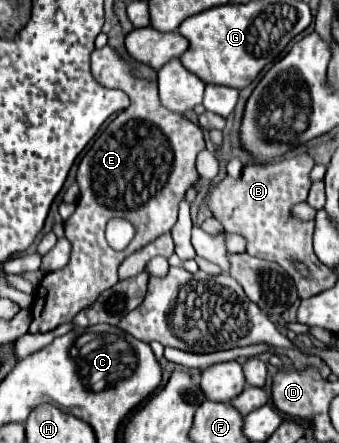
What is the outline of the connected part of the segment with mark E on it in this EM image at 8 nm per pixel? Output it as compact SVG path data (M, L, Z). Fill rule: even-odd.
M105 45L103 49L95 49L91 53L91 75L103 87L125 91L131 99L131 105L121 115L117 115L117 119L109 123L109 127L93 141L91 149L85 153L85 157L79 163L77 185L81 195L79 195L75 213L65 221L65 237L71 243L71 259L63 269L47 273L41 279L31 305L33 321L31 321L29 333L47 333L59 327L61 323L73 321L73 317L81 309L89 307L105 289L111 289L119 281L117 269L125 257L143 249L145 245L155 241L159 235L173 229L173 225L177 223L179 201L183 199L189 187L197 185L197 179L199 179L199 173L195 169L195 157L201 149L205 149L203 131L199 125L191 123L187 117L173 113L159 103L157 83L133 77L129 73L129 67L117 57L117 53L109 45ZM115 217L127 219L135 227L135 237L123 251L111 249L105 239L105 223Z

